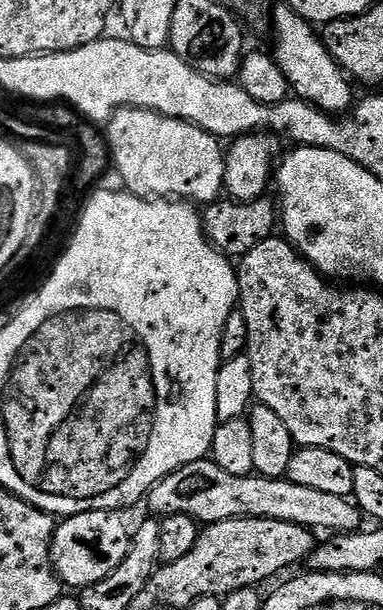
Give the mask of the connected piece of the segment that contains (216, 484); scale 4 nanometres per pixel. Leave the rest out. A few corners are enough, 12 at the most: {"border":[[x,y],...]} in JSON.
{"border":[[190,462],[146,495],[153,517],[277,520],[355,532],[349,497]]}

